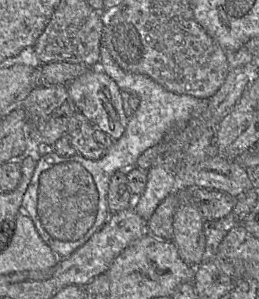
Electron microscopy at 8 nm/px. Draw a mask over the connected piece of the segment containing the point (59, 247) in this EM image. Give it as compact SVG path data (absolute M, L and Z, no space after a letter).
M103 36L100 44L98 68L108 75L120 90L139 97L140 104L128 119L123 135L118 140L113 141L105 154L98 160L86 159L78 153L71 157L60 157L55 152L41 156L36 163L21 203L21 207L28 213L27 216L32 220L41 239L60 259L67 258L75 250L83 246L106 223L110 216L107 193L111 176L116 171L126 171L135 167L138 157L144 151L159 144L166 137L183 128L193 118L193 111L201 101L200 98L170 92L146 75L123 70L113 60L108 49L103 44Z

